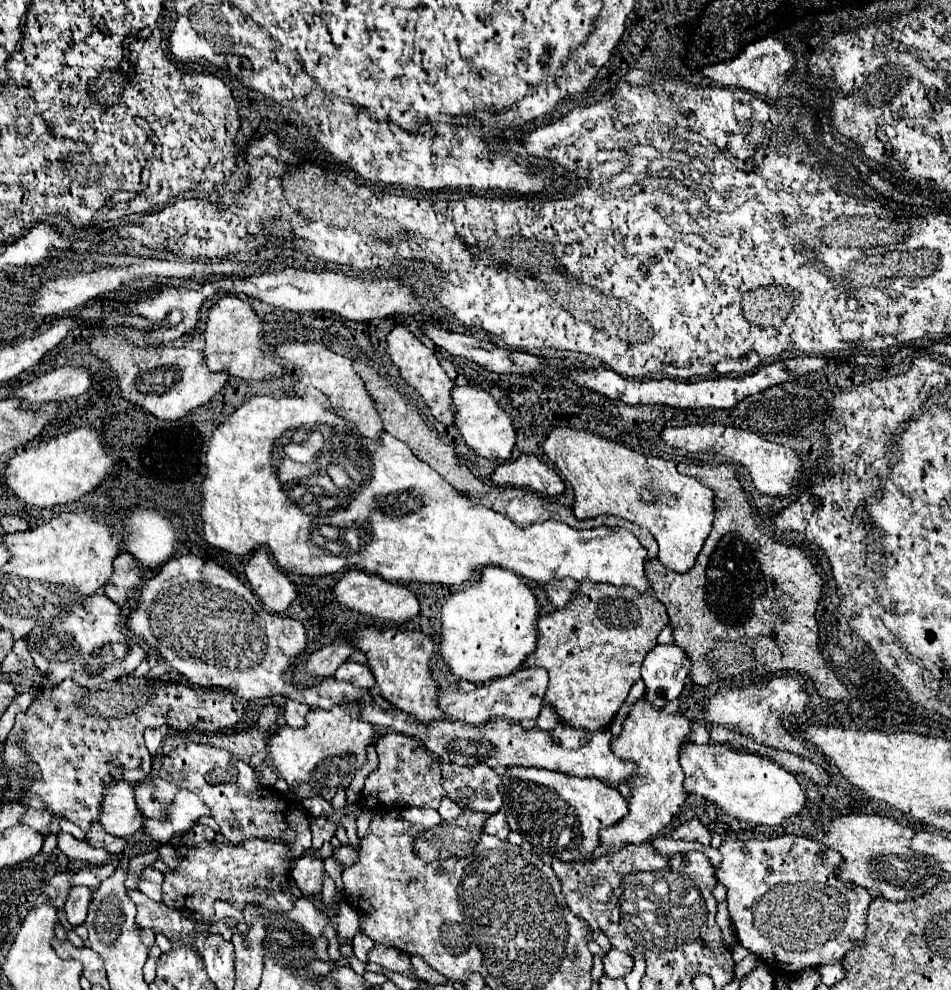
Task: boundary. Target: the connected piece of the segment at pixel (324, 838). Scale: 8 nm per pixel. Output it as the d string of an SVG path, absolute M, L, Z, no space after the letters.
M318 816L314 818L310 830L312 830L312 848L318 850L324 842L330 842L330 838L336 834L336 824L330 822L328 816Z

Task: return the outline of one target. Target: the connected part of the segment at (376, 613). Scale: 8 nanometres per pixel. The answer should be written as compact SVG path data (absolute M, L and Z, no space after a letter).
M356 568L348 570L338 580L338 584L334 586L334 596L340 604L344 604L350 610L356 610L360 614L368 614L368 616L374 616L374 618L382 618L382 620L388 620L388 622L394 622L394 624L404 624L420 612L414 592L410 592L406 586L388 582L382 576L368 574L364 570L356 570Z

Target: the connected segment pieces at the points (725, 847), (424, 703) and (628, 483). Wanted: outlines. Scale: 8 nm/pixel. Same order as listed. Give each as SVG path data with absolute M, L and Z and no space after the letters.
M786 834L768 840L726 840L718 850L722 854L722 862L716 878L728 890L726 904L738 942L752 954L760 956L760 960L776 974L794 974L804 968L838 962L862 940L866 930L866 908L872 902L872 896L866 888L844 884L836 876L836 868L840 868L844 860L838 852L832 852L832 848L816 842L814 838Z
M366 628L358 632L352 638L352 644L366 652L368 656L368 666L380 686L380 694L392 702L398 710L410 714L416 718L420 724L432 724L434 720L444 720L444 712L440 712L440 706L436 704L440 686L432 678L430 670L430 658L434 656L434 642L422 632L408 632L408 630L376 630L376 628Z
M556 428L548 434L542 448L572 484L572 510L580 520L596 518L600 514L626 518L650 530L660 548L658 558L666 568L674 572L692 568L714 520L714 492L706 484L680 474L670 460L634 452L586 430Z

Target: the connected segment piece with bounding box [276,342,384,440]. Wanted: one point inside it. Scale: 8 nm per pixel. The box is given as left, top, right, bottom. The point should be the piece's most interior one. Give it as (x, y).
(331, 373)

